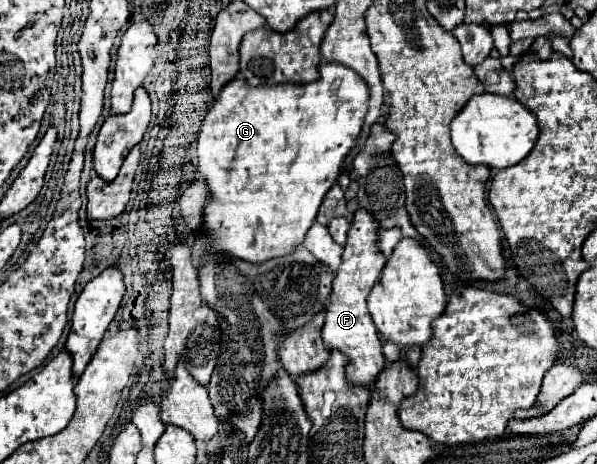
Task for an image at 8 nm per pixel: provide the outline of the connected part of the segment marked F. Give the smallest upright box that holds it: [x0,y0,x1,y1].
[322,209,386,385]

